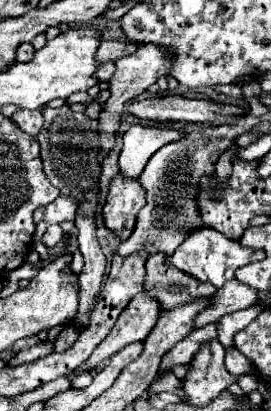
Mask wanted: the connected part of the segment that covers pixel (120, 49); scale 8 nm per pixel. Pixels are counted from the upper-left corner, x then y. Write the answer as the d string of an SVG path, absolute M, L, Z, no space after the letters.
M105 40L99 44L99 50L95 52L97 64L105 64L111 60L117 60L119 56L127 56L137 50L137 44L127 44L123 40Z

